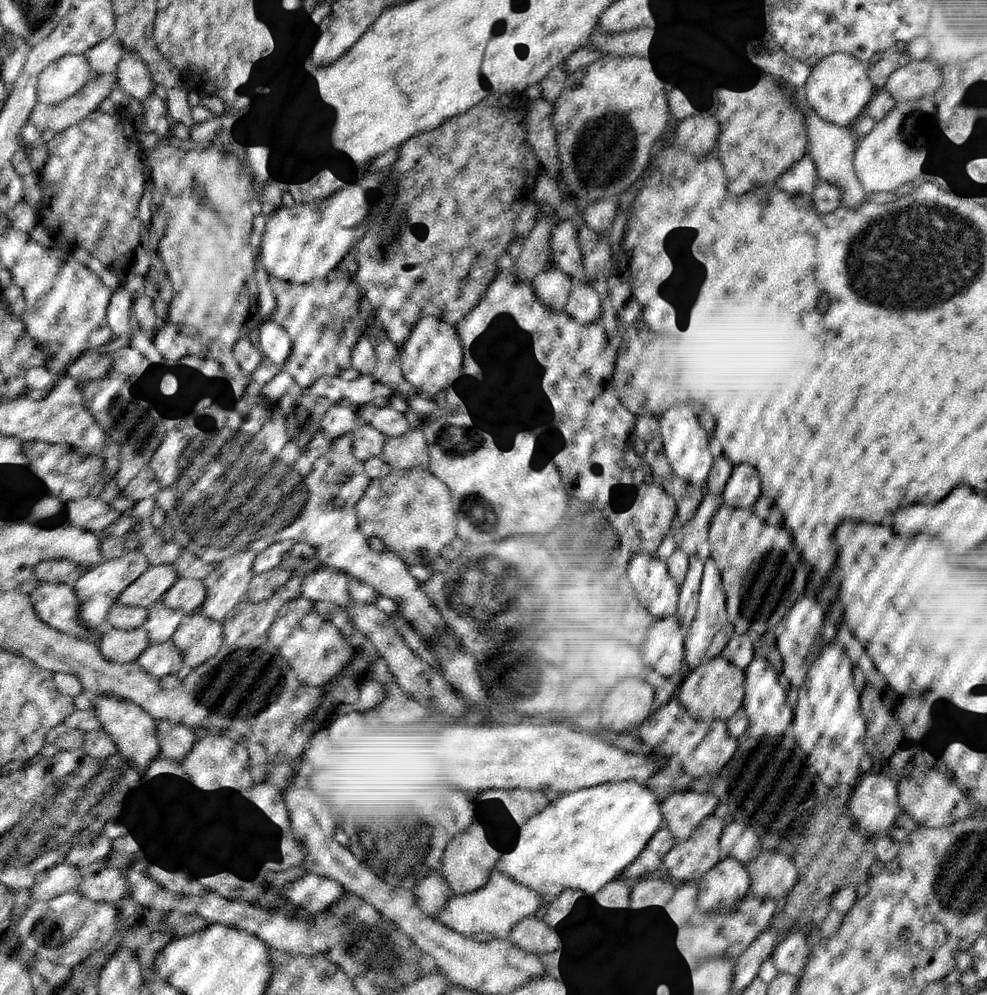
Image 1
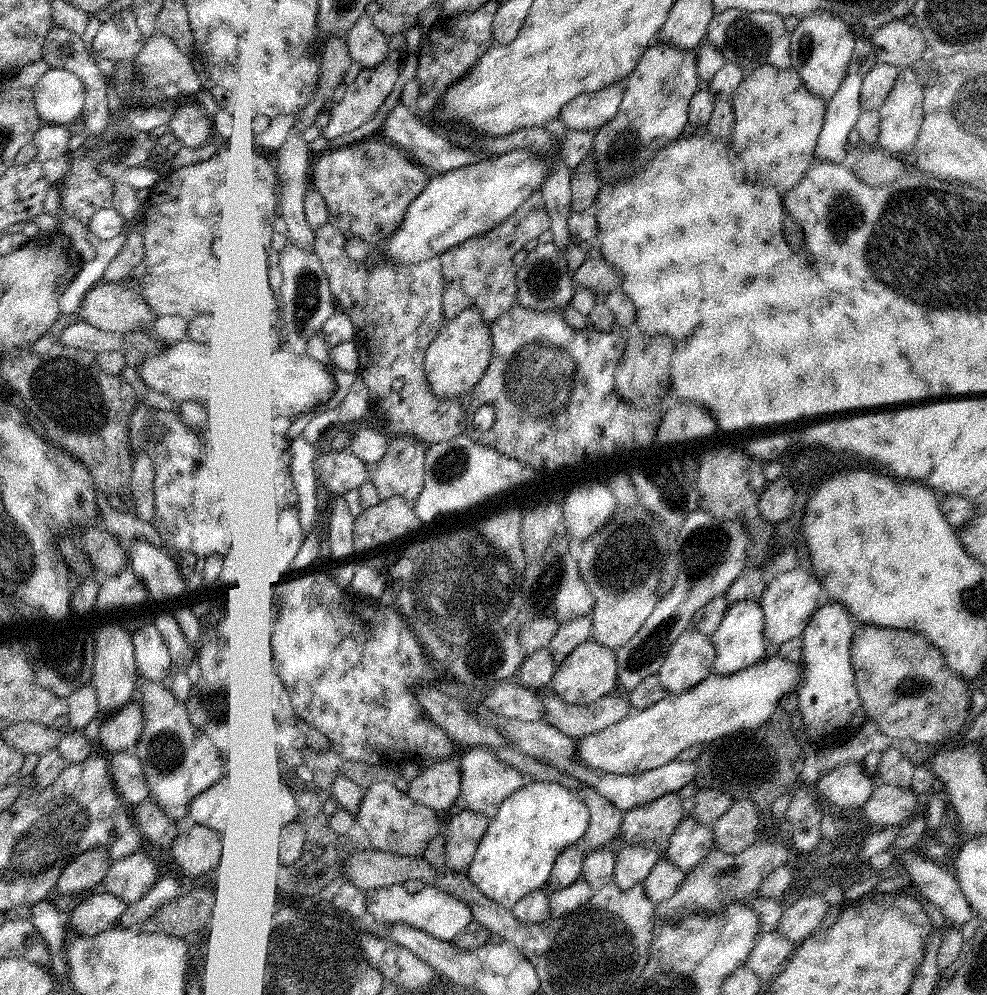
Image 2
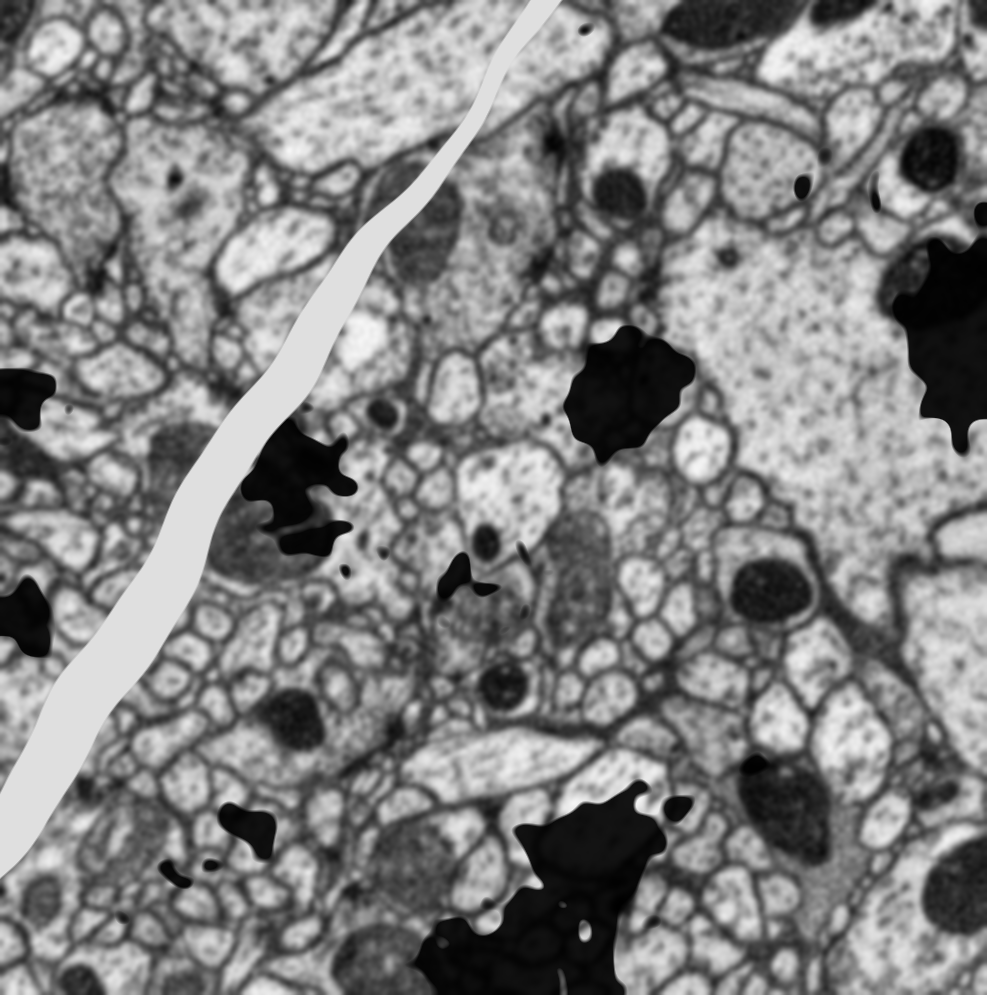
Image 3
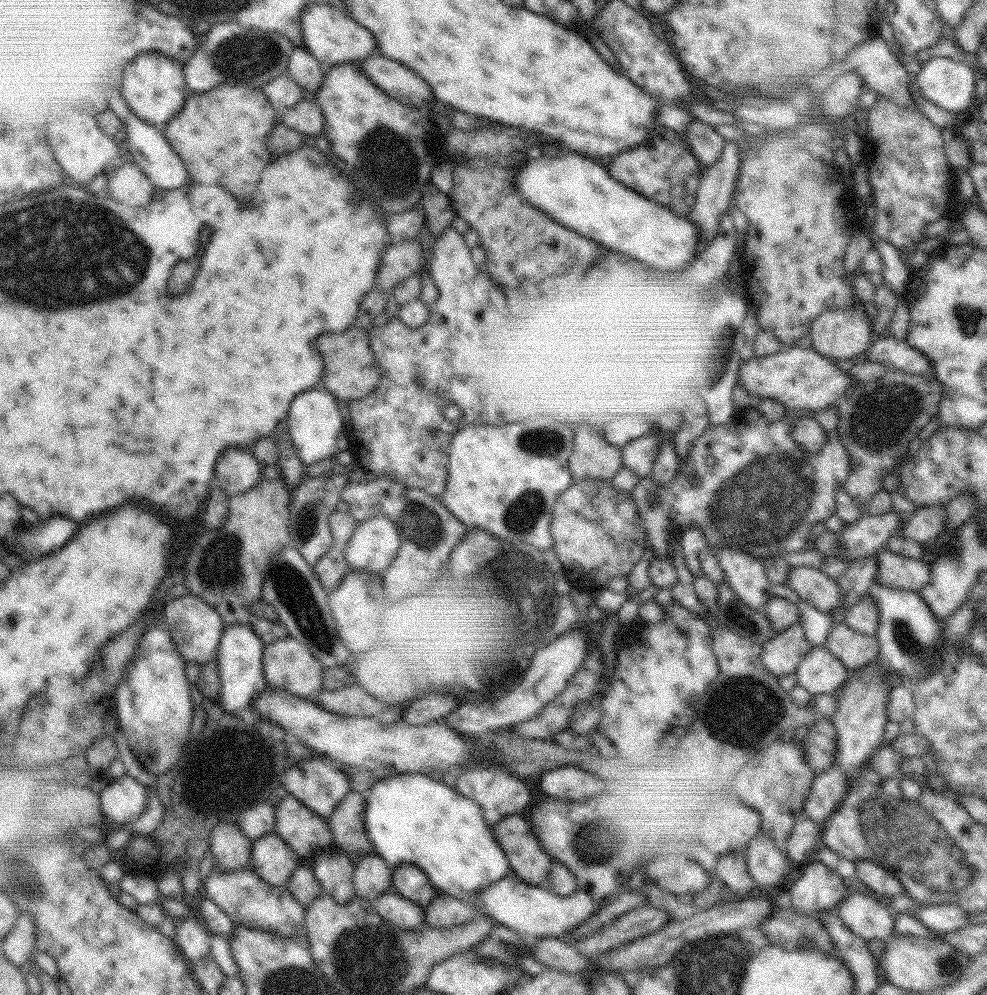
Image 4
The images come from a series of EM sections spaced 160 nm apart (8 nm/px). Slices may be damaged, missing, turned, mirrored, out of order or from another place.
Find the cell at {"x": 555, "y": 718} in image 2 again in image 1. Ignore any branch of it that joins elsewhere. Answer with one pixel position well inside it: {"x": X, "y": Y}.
{"x": 704, "y": 748}

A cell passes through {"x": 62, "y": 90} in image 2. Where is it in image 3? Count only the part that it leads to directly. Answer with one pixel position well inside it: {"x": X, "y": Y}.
{"x": 54, "y": 47}

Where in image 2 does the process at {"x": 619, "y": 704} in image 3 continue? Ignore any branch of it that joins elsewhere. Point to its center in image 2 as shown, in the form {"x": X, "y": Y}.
{"x": 589, "y": 672}

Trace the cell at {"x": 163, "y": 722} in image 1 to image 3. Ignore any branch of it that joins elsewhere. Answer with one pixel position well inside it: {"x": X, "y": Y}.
{"x": 229, "y": 795}

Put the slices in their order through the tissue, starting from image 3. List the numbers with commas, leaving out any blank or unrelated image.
3, 1, 4, 2

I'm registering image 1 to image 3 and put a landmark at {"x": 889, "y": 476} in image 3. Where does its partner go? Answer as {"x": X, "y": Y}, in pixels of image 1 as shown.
{"x": 861, "y": 463}

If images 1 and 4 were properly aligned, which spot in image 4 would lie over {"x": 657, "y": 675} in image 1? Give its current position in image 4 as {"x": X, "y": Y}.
{"x": 355, "y": 653}

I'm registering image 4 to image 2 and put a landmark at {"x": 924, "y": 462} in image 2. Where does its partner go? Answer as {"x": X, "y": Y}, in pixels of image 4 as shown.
{"x": 90, "y": 475}

